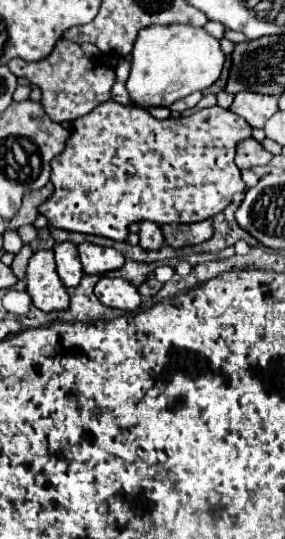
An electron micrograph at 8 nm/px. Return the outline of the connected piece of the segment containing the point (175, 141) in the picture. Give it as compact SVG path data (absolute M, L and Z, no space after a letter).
M109 101L103 103L101 107L97 107L97 111L93 111L93 115L85 115L77 121L73 121L71 125L71 135L65 143L65 151L61 155L57 155L51 161L51 181L55 185L53 195L39 205L39 213L47 217L49 225L55 229L65 229L65 231L77 231L77 233L85 233L85 235L99 235L99 237L107 237L113 241L125 241L129 235L129 225L137 223L137 221L153 221L157 225L167 225L167 223L197 223L197 221L205 221L211 219L213 215L221 213L233 199L235 193L245 191L245 183L241 181L241 171L235 165L235 147L237 143L241 143L243 139L251 137L251 127L249 123L245 123L245 119L241 119L239 115L235 115L229 109L221 109L221 107L209 107L209 109L201 109L197 113L193 113L191 117L169 117L165 121L159 121L155 117L151 117L145 109L137 109L137 107L123 107L117 101Z

